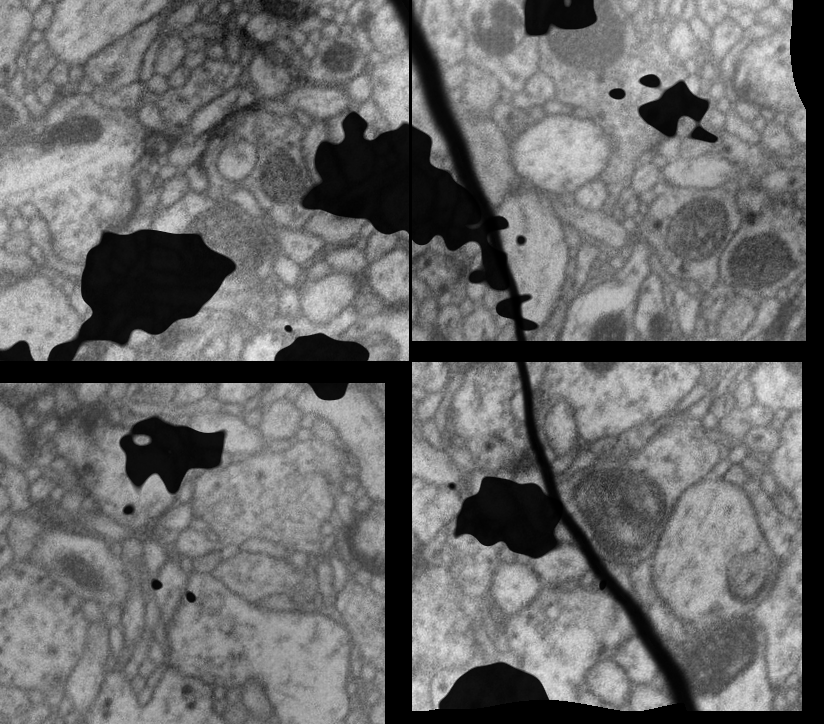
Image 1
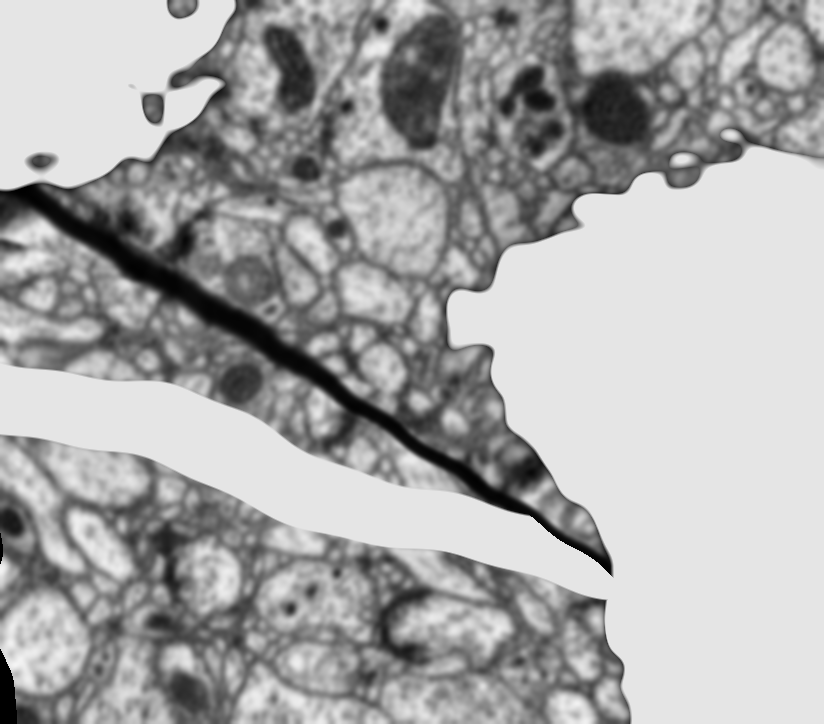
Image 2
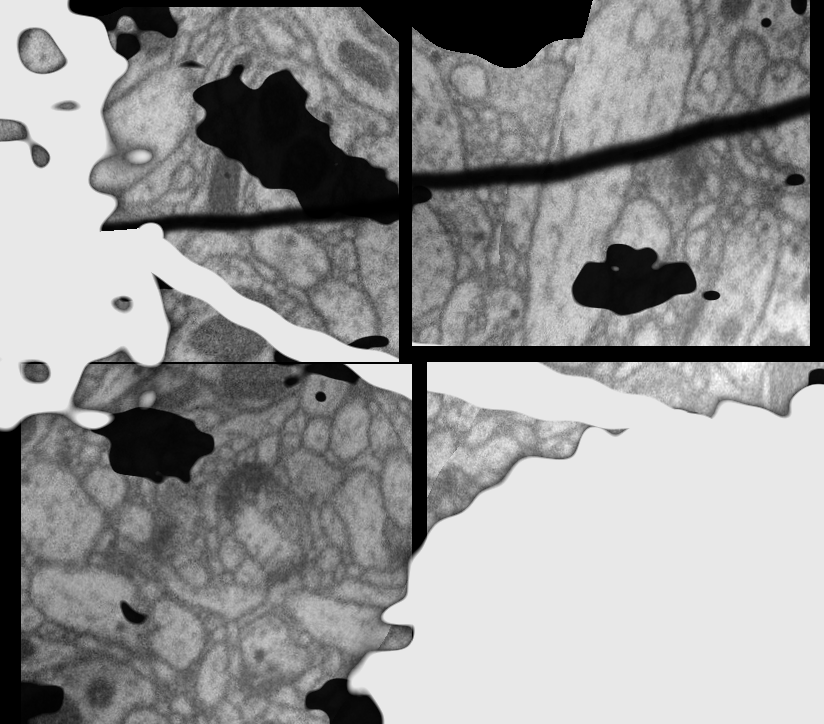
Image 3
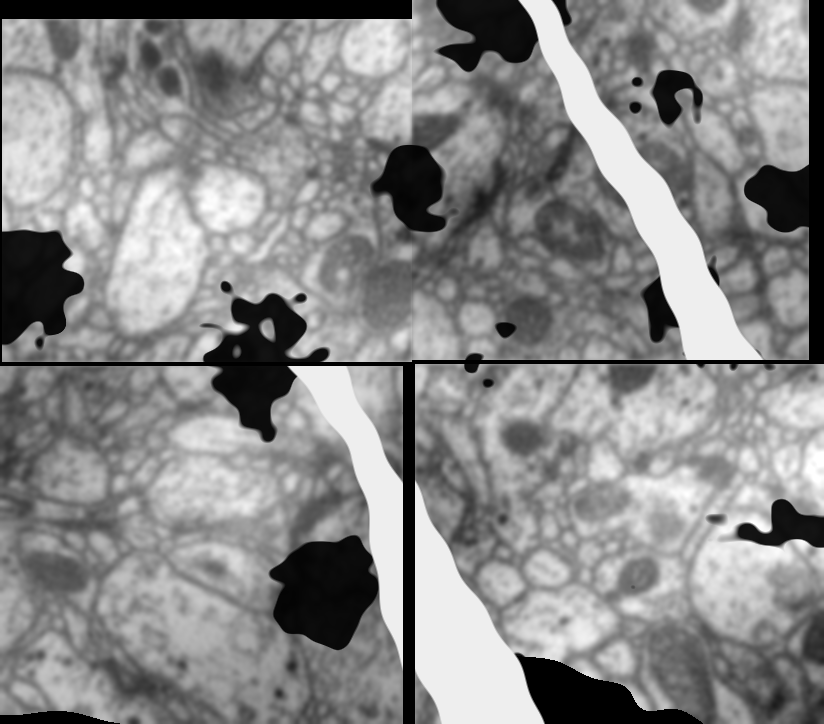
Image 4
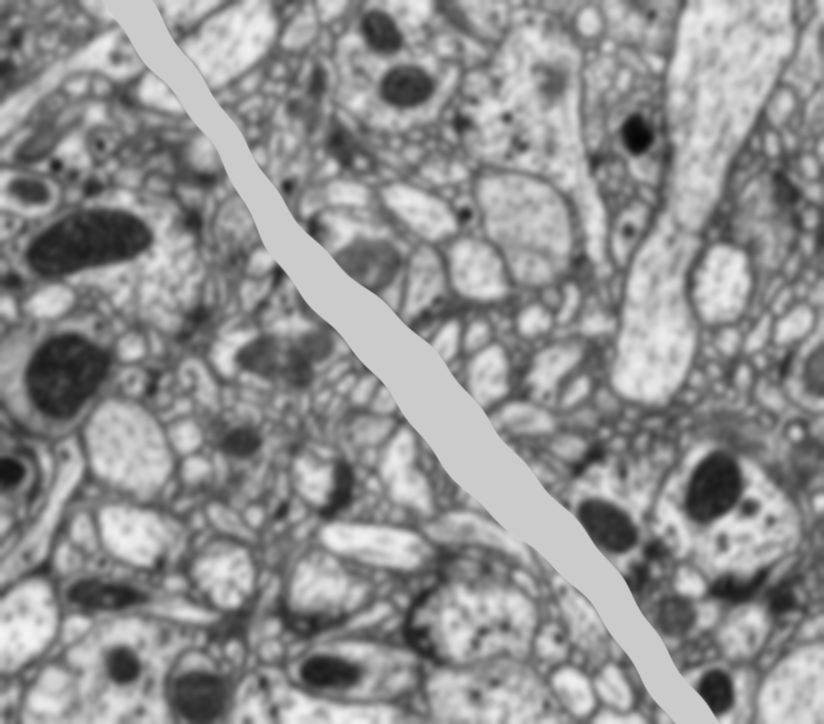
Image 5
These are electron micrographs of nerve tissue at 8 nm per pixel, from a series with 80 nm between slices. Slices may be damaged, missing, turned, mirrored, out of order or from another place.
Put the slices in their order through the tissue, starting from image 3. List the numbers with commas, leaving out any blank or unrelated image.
3, 5, 4, 2, 1

